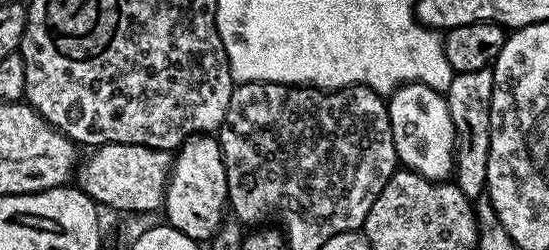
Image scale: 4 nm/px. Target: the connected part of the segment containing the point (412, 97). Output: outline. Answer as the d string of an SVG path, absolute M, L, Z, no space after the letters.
M406 82L390 95L387 102L389 112L389 124L393 132L393 144L396 155L403 158L408 167L415 173L432 180L447 180L452 177L453 166L450 161L431 162L431 134L440 130L441 133L450 135L451 117L447 111L446 97L440 91L429 88L420 82Z

